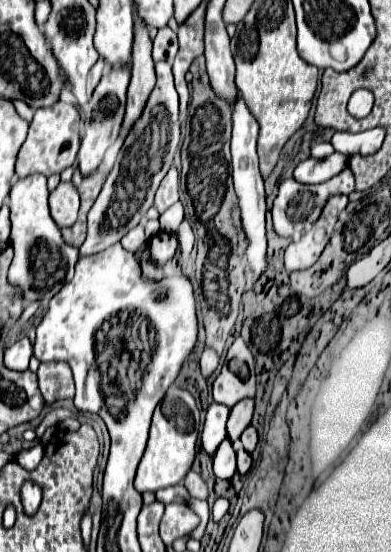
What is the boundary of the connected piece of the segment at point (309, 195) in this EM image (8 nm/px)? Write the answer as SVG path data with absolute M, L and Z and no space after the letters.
M343 169L333 179L319 183L319 185L303 185L303 183L297 183L295 179L283 179L279 183L279 193L277 193L277 197L273 201L273 209L271 209L275 231L281 237L293 237L295 231L303 231L307 225L317 221L317 217L321 215L321 209L325 207L325 201L333 193L349 195L353 189L355 189L355 185L353 185L353 175L349 173L349 169Z

